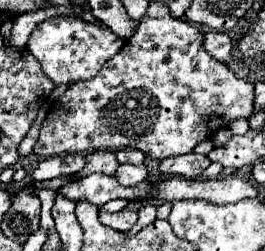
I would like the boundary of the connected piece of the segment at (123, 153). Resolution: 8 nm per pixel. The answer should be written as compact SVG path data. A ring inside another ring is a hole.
M131 147L119 149L115 155L117 155L117 161L119 161L119 163L129 163L129 165L139 165L139 163L143 163L143 159L145 159L145 155L143 155L141 151L131 149Z

